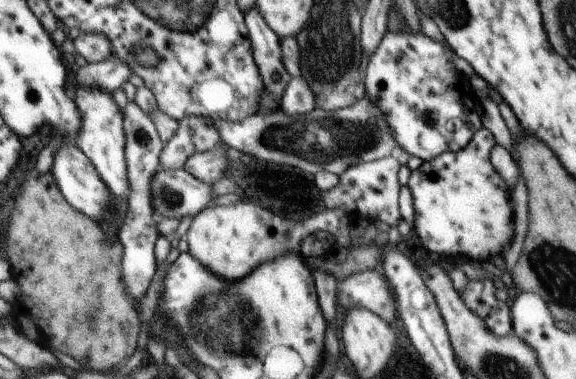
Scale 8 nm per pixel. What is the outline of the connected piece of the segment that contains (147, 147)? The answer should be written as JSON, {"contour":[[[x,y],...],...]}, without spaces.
{"contour":[[[135,101],[124,108],[124,129],[128,177],[132,191],[128,194],[126,222],[117,237],[124,244],[124,279],[128,286],[128,293],[136,300],[136,307],[139,308],[139,302],[145,296],[158,266],[156,242],[160,235],[159,219],[156,218],[151,202],[151,179],[161,168],[160,156],[165,144],[157,134],[154,120]]]}

